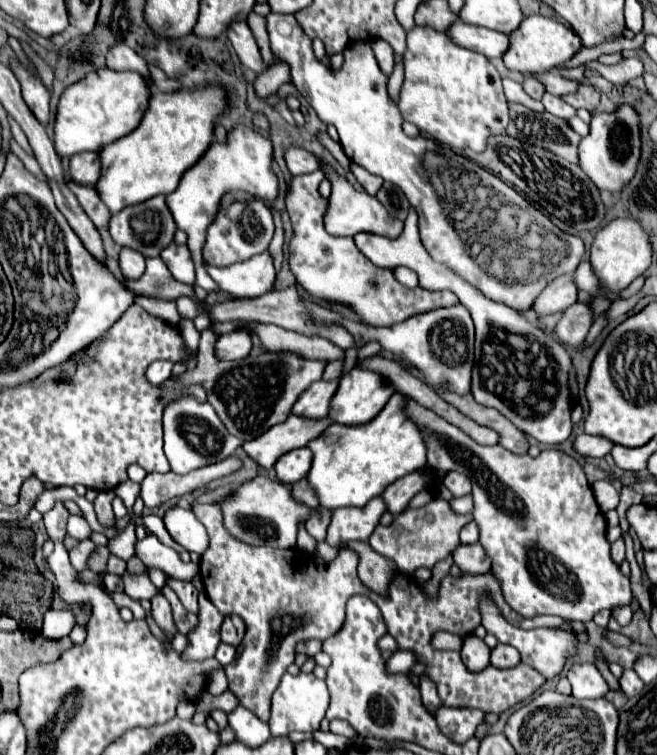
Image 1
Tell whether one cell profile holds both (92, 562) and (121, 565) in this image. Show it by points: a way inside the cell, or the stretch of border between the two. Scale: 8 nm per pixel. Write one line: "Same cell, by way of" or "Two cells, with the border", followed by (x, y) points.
Two cells, with the border (99, 574), (105, 573), (105, 570), (107, 569), (108, 559), (112, 554)

